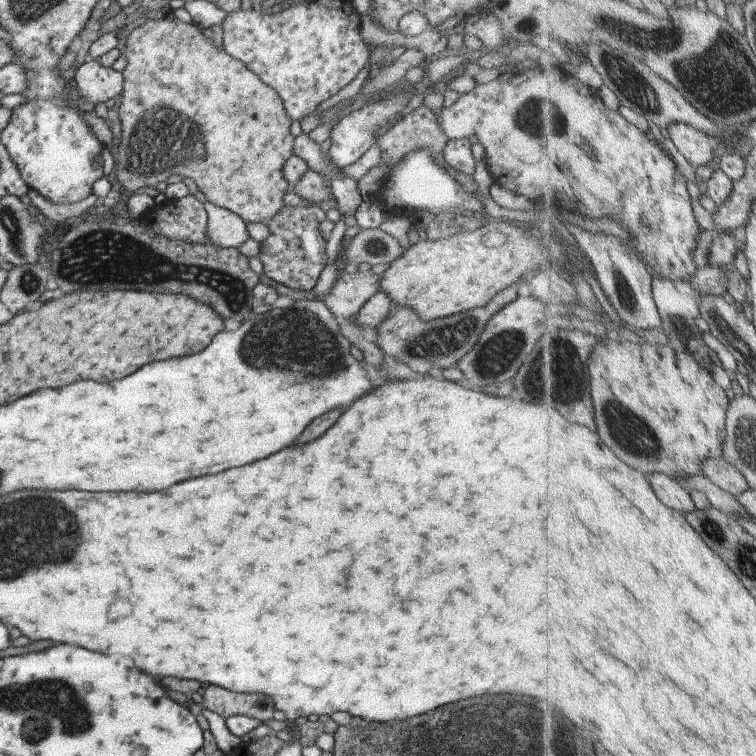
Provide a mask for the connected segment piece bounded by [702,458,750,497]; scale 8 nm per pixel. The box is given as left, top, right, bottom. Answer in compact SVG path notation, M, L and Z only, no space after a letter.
M710 458L703 462L703 472L719 487L738 497L750 488L748 479L725 459Z

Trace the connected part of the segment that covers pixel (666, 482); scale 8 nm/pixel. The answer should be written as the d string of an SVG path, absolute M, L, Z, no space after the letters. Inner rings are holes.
M657 472L651 476L651 486L655 486L655 494L663 498L665 506L671 506L681 512L695 510L695 494L685 488L679 480L663 472Z

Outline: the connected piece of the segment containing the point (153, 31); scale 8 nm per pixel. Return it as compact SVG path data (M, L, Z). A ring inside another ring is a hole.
M165 16L161 19L156 20L146 20L141 24L140 26L135 27L129 34L127 34L125 38L125 42L123 42L124 50L123 50L123 56L125 56L127 62L125 64L125 67L120 72L122 74L122 91L120 92L121 95L121 101L118 108L118 116L119 116L119 145L117 147L117 160L115 160L114 163L114 169L113 172L115 175L115 180L121 184L123 187L123 192L127 195L130 193L134 193L135 191L142 190L145 186L155 186L157 182L163 182L167 176L171 176L171 174L180 174L181 176L185 178L189 178L191 182L195 182L195 186L199 190L199 196L209 201L211 204L214 204L215 206L218 206L219 208L224 208L225 210L228 210L229 212L232 212L233 214L236 214L238 217L241 217L243 219L243 222L265 222L267 219L270 219L282 206L283 202L281 200L281 196L283 196L283 193L289 192L291 188L289 188L286 180L284 179L284 176L282 175L282 166L283 162L285 162L289 156L291 156L291 149L292 149L292 140L294 139L291 134L289 134L289 126L292 121L288 119L288 116L286 115L286 112L283 110L281 99L279 98L279 95L271 88L268 87L266 84L263 84L258 79L258 76L255 76L250 70L246 69L246 66L243 66L239 60L236 58L233 58L231 55L228 55L223 49L216 48L215 45L213 45L213 41L211 39L205 38L203 36L202 28L195 24L195 23L184 23L180 20L177 20L173 16Z

